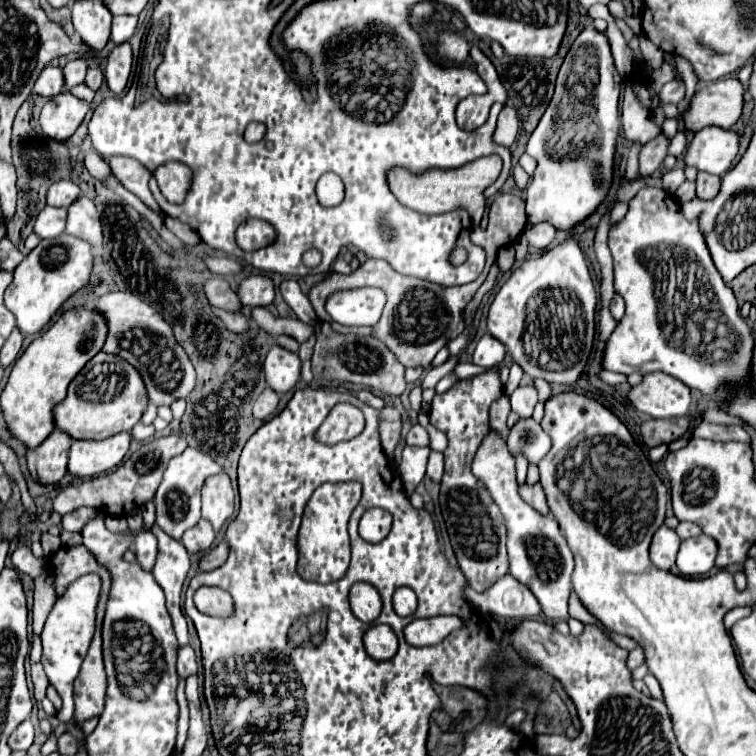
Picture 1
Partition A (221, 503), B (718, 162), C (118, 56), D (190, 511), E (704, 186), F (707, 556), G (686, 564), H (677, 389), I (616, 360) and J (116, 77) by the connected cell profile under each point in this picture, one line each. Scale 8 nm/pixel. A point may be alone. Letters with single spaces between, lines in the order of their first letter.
A
B
C J
D
E
F G
H
I

